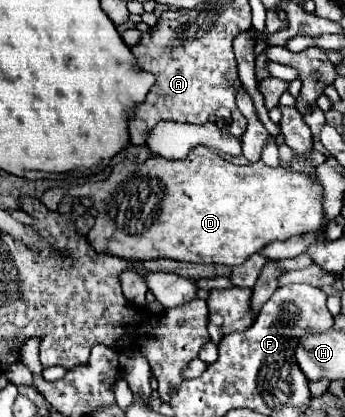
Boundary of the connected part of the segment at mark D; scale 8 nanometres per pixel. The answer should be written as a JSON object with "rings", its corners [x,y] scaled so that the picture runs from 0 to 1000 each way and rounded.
{"rings":[[[571,350],[559,355],[559,365],[536,379],[536,384],[484,384],[467,374],[438,374],[420,388],[386,388],[386,384],[351,384],[322,417],[304,432],[287,436],[246,436],[246,441],[217,441],[194,451],[194,465],[212,475],[258,475],[270,484],[270,499],[281,508],[275,518],[275,542],[258,552],[252,576],[258,585],[275,595],[275,604],[293,609],[316,609],[316,614],[345,614],[362,624],[432,624],[432,619],[501,619],[501,624],[530,624],[530,628],[571,628],[571,633],[652,633],[652,638],[687,638],[704,633],[728,609],[751,604],[768,585],[791,580],[791,576],[838,576],[843,566],[861,561],[913,561],[925,566],[936,552],[936,528],[942,528],[942,508],[936,508],[936,446],[925,432],[907,427],[907,417],[884,417],[884,412],[861,412],[843,398],[774,398],[762,384],[751,388],[728,388],[716,398],[687,398],[670,393],[658,384],[646,384],[641,374],[629,374],[612,355],[594,350]]]}

